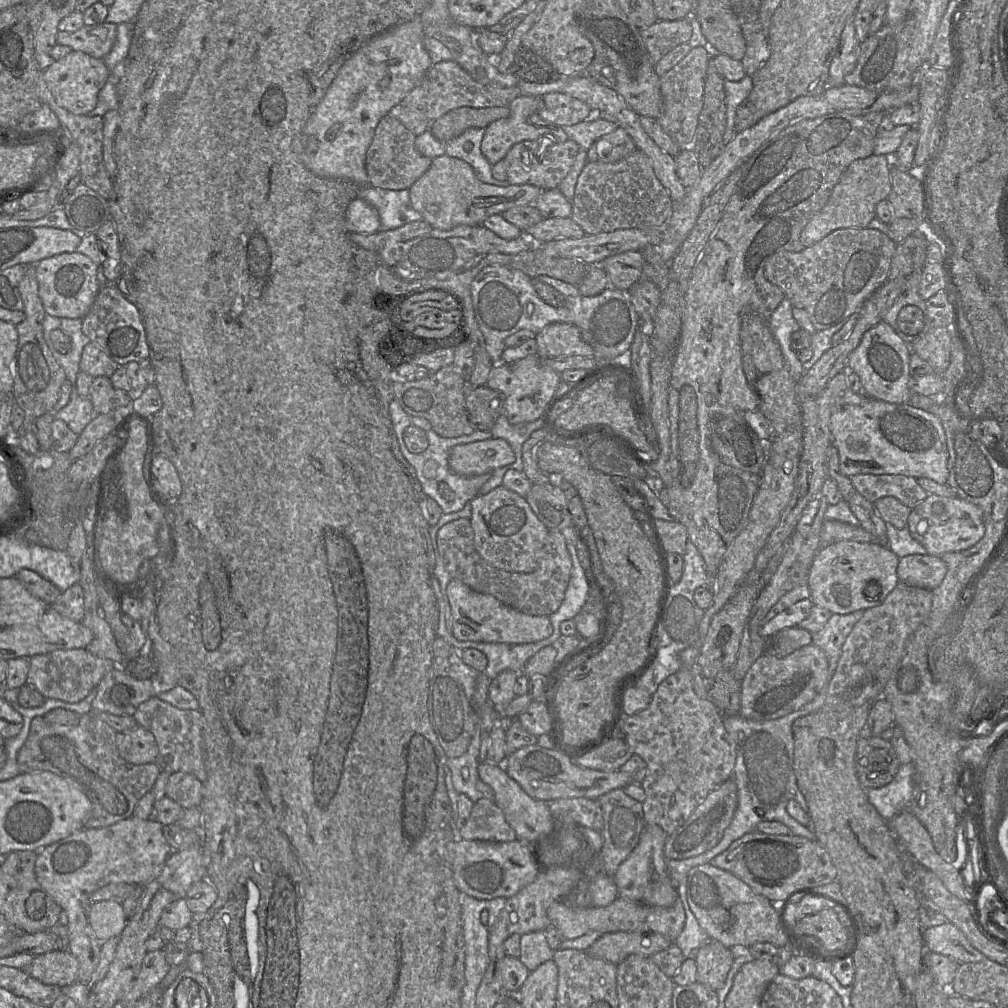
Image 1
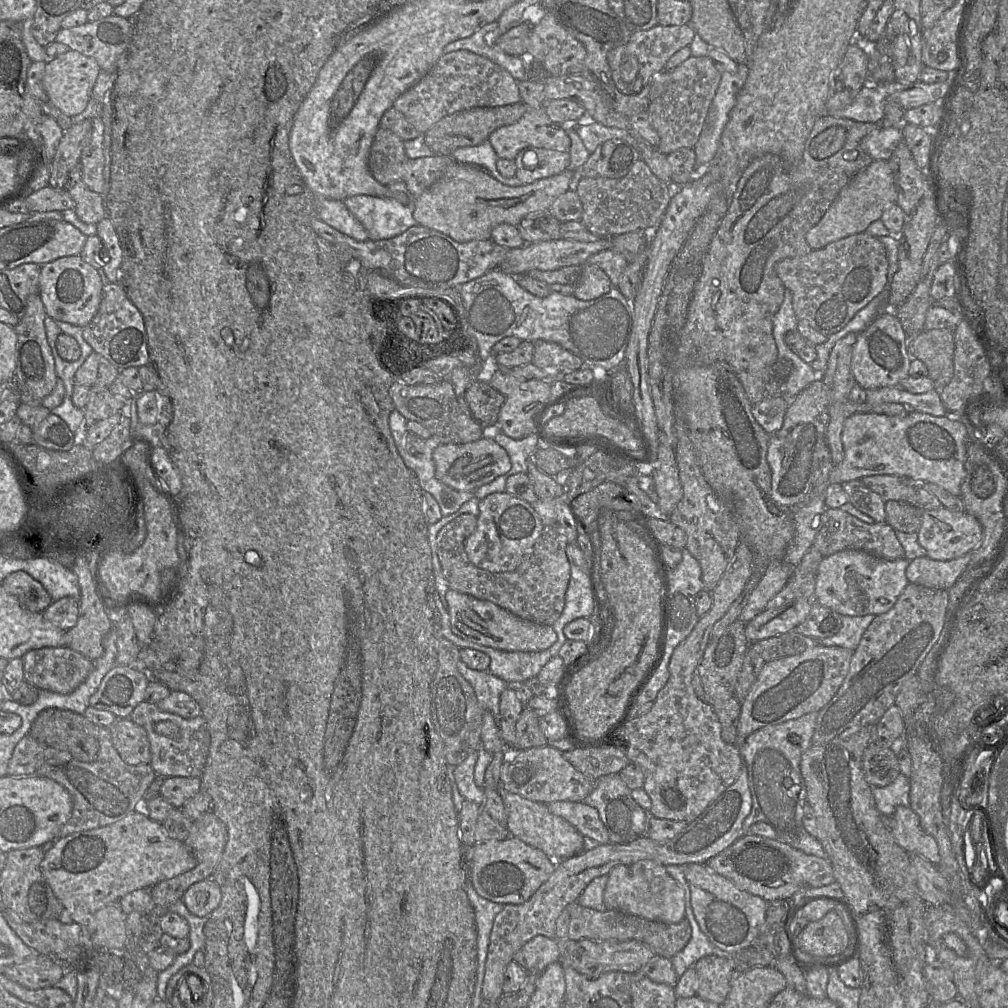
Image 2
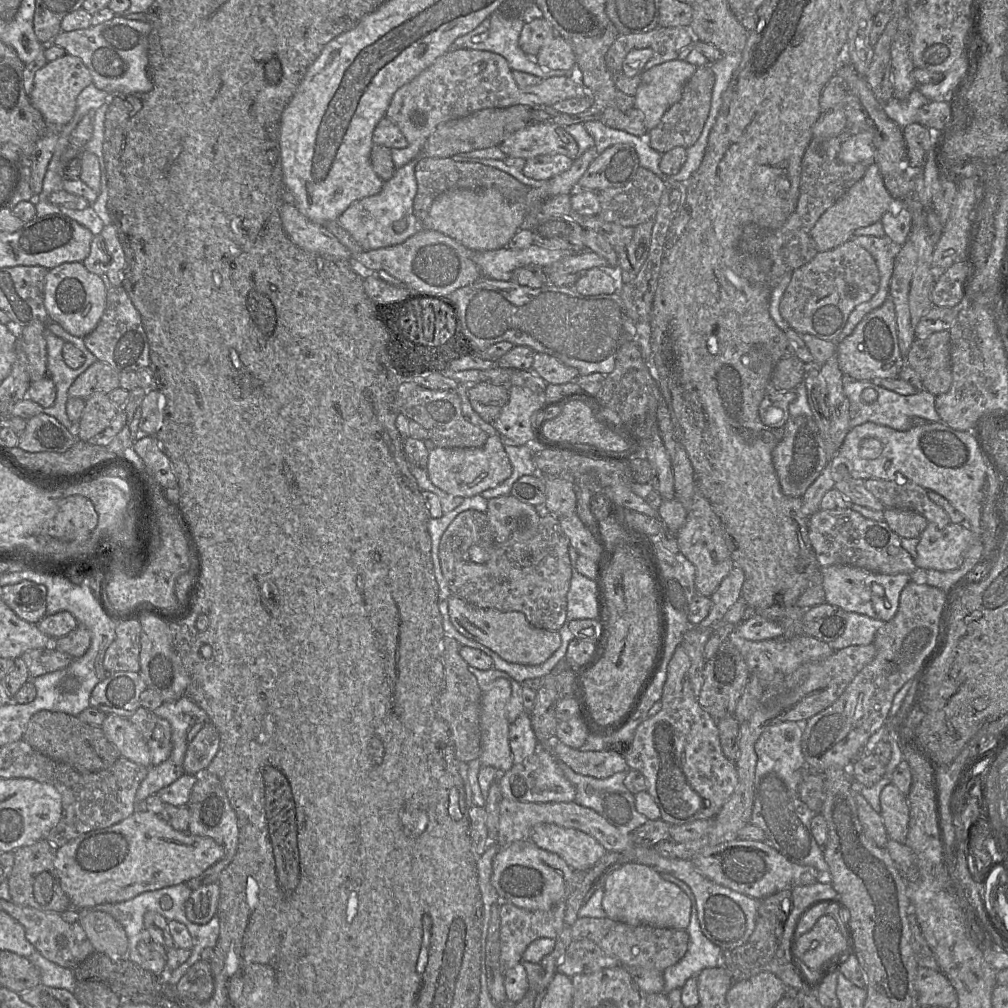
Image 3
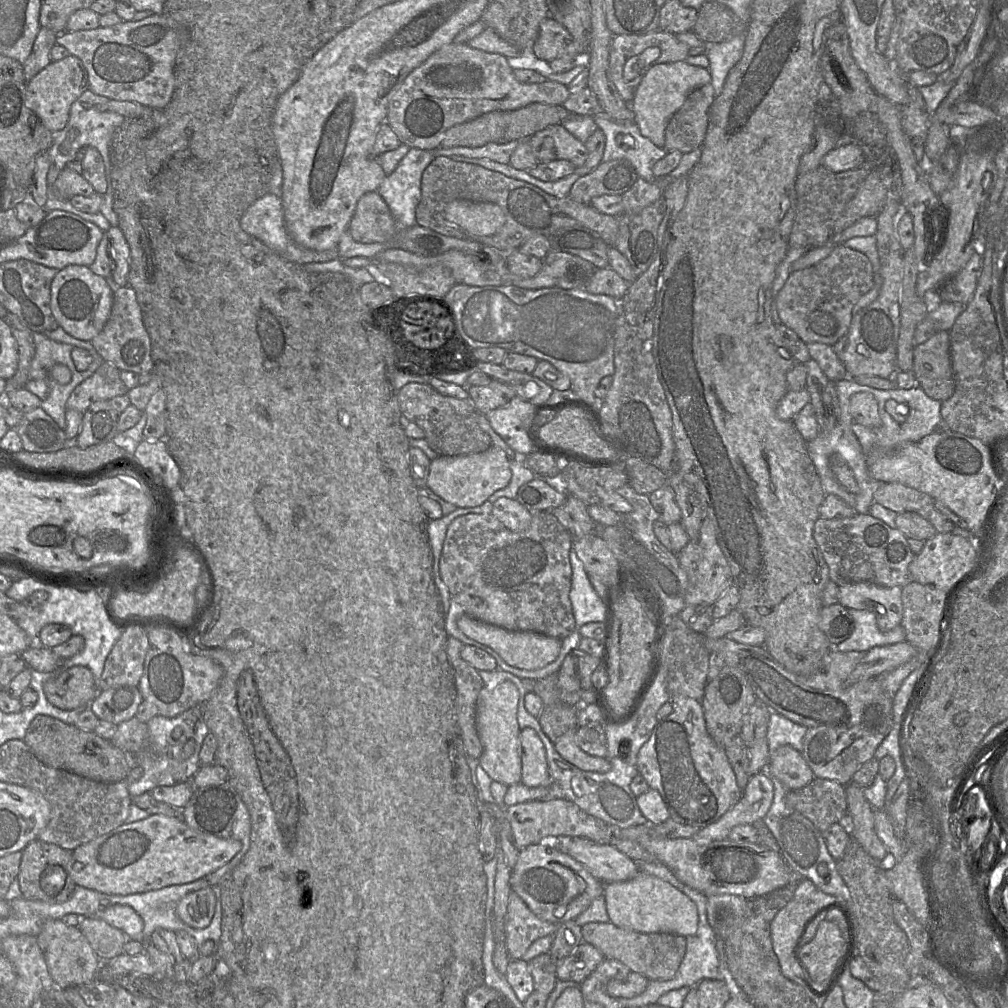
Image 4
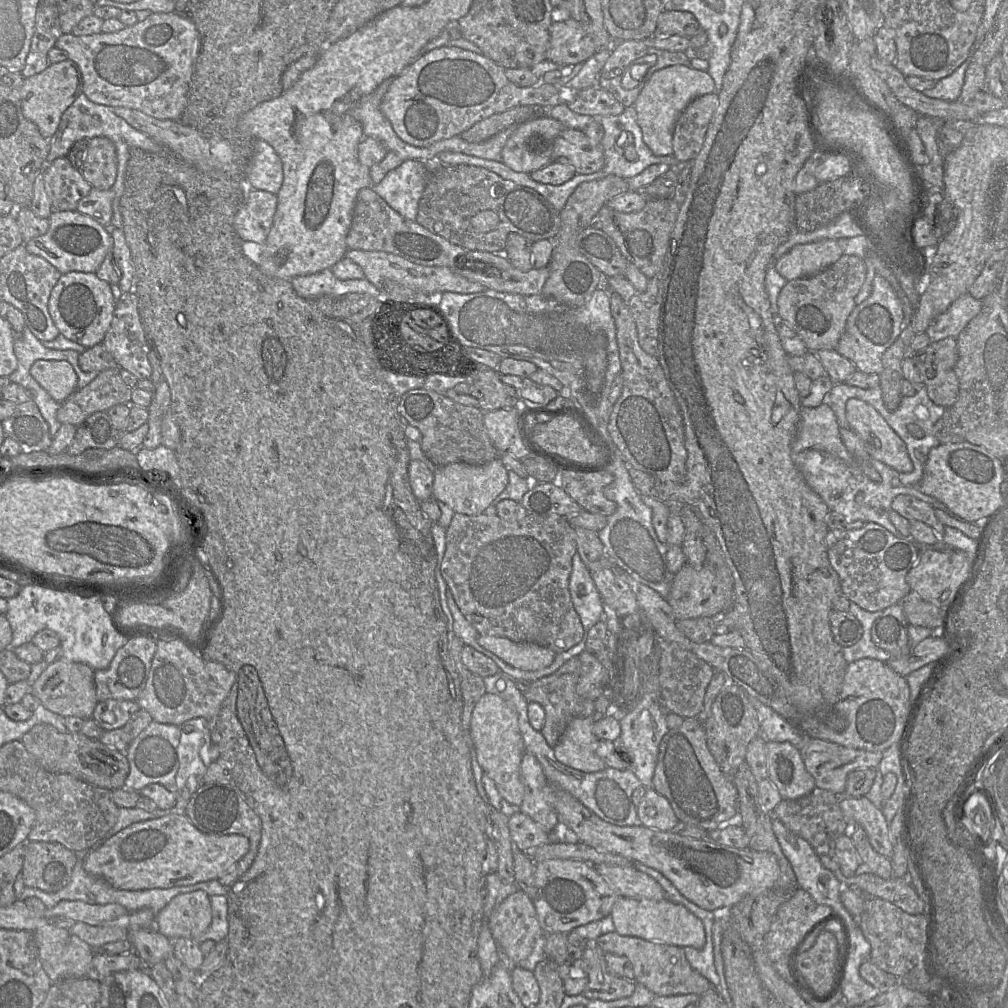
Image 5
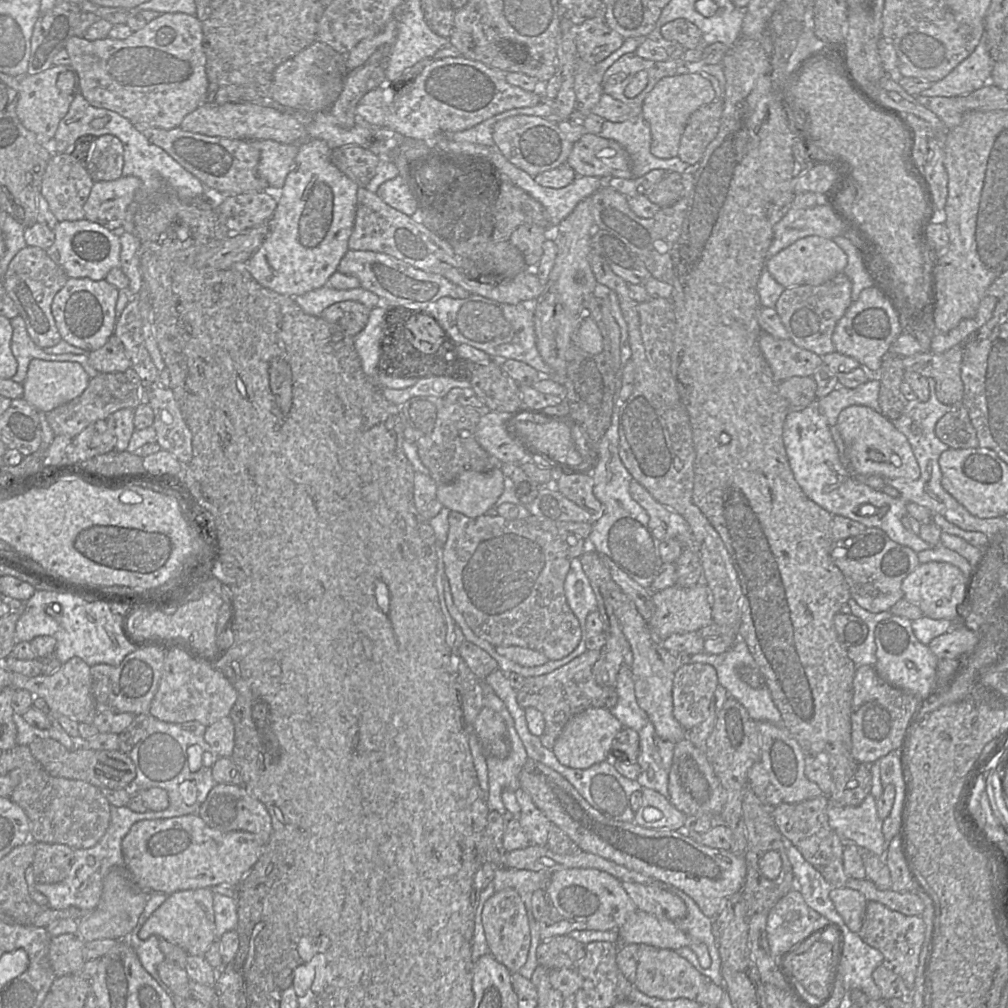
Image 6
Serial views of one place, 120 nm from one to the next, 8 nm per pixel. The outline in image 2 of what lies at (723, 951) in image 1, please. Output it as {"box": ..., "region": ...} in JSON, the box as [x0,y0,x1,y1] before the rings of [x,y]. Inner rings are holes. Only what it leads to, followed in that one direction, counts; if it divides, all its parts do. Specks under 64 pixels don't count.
{"box":[694,954,733,1005],"region":[[[714,954],[700,958],[694,969],[697,975],[697,994],[700,998],[723,1005],[733,980],[732,956]]]}

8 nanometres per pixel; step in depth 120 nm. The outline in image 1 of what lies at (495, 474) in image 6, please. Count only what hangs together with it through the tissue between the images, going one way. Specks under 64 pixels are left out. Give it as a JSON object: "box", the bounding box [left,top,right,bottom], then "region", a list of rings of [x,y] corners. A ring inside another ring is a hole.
{"box":[449,438,516,476],"region":[[[489,438],[454,446],[449,452],[449,467],[460,476],[477,476],[511,465],[516,457],[509,443]]]}

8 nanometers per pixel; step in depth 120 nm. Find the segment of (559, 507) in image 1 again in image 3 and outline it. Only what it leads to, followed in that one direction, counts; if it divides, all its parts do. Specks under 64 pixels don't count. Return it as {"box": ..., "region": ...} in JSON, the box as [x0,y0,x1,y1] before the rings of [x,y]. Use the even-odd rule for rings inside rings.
{"box":[558,514,604,572],"region":[[[577,514],[566,517],[558,517],[559,524],[569,538],[572,546],[580,555],[583,555],[596,564],[596,572],[600,569],[604,560],[603,546],[584,526]]]}

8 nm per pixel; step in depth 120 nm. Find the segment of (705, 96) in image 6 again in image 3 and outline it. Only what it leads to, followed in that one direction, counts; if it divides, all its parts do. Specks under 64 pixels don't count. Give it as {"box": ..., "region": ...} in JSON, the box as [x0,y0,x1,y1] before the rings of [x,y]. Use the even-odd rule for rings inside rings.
{"box":[634,59,696,131],"region":[[[676,59],[643,73],[634,107],[643,112],[648,131],[654,129],[665,112],[680,100],[685,84],[696,69],[692,63]]]}

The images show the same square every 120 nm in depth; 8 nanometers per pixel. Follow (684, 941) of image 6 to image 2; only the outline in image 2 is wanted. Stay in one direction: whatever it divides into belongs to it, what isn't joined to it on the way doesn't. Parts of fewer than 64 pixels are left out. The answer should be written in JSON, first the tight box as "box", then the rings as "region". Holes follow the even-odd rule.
{"box":[604,860,685,923],"region":[[[640,860],[631,865],[617,865],[608,874],[604,891],[607,910],[617,910],[653,921],[678,923],[685,918],[683,888],[666,871],[666,867],[653,860]]]}

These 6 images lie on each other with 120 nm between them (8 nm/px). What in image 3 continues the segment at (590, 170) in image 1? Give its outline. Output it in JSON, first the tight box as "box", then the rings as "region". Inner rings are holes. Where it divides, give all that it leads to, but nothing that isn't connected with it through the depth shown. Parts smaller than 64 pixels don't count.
{"box":[597,166,665,227],"region":[[[640,166],[635,177],[626,185],[597,192],[600,201],[600,211],[597,216],[606,222],[636,227],[655,217],[665,188],[664,179]]]}

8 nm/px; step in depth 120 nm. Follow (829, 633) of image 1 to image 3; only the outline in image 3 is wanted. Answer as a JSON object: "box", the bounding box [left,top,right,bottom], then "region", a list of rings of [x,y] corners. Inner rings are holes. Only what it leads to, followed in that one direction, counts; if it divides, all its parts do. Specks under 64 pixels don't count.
{"box":[828,612,884,651],"region":[[[847,612],[843,634],[835,641],[828,643],[828,645],[834,651],[838,651],[849,646],[872,644],[877,631],[884,626],[884,624],[883,621],[866,615]]]}

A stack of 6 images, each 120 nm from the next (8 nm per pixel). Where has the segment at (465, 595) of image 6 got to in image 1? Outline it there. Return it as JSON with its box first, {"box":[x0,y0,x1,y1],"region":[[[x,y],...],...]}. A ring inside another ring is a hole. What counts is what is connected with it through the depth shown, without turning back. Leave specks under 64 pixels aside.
{"box":[437,518,572,617],"region":[[[459,518],[446,523],[440,528],[437,541],[438,550],[451,577],[461,581],[474,591],[492,595],[507,606],[532,616],[549,617],[560,608],[572,571],[572,558],[567,541],[561,532],[549,532],[543,547],[537,552],[537,568],[530,573],[508,572],[487,563],[475,546],[474,530],[469,518]]]}

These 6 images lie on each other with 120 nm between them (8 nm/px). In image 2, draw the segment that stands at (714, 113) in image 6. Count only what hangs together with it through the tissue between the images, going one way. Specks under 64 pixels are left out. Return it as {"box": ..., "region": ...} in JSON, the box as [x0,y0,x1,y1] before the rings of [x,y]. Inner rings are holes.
{"box":[648,56,721,155],"region":[[[690,56],[669,73],[664,92],[651,101],[648,113],[660,137],[657,149],[669,155],[681,148],[694,148],[704,129],[706,118],[717,93],[721,75],[708,56]]]}

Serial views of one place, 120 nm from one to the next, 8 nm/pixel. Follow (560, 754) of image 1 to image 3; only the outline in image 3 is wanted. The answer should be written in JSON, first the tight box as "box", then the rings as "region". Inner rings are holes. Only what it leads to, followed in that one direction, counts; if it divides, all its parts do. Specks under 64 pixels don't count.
{"box":[498,743,575,803],"region":[[[538,743],[538,749],[534,754],[529,756],[520,764],[514,764],[510,770],[505,773],[500,773],[498,778],[500,786],[500,792],[502,798],[509,799],[517,802],[529,802],[529,803],[568,803],[575,800],[575,788],[565,778],[562,771],[559,768],[556,757],[546,748],[541,748]]]}

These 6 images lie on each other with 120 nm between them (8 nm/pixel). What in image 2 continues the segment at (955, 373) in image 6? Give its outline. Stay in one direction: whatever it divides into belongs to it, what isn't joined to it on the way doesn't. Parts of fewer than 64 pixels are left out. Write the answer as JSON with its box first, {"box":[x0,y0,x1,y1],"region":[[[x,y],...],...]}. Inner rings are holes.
{"box":[908,328,954,390],"region":[[[943,328],[923,330],[910,336],[908,351],[912,359],[919,359],[928,369],[928,377],[940,390],[952,379],[954,373],[954,332]]]}

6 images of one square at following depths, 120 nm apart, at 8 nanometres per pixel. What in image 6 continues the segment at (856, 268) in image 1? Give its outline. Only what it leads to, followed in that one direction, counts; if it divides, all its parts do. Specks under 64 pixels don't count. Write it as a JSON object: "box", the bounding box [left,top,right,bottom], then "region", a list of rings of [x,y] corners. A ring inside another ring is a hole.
{"box":[775,272,852,357],"region":[[[844,272],[818,286],[799,285],[786,288],[777,300],[775,309],[793,343],[821,357],[834,352],[832,335],[837,322],[852,303],[851,289],[852,283]]]}

